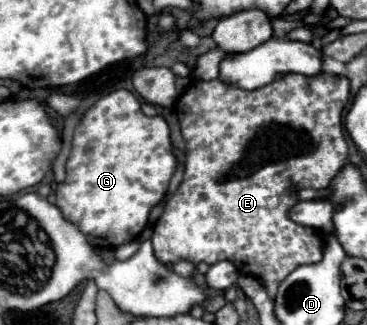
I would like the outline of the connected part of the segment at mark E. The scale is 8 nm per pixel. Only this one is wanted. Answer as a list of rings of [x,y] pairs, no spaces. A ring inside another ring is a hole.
[[[289,73],[289,75],[283,75],[283,77],[279,77],[279,79],[277,79],[277,81],[273,81],[273,83],[269,83],[269,85],[265,85],[265,87],[261,87],[261,89],[253,89],[253,91],[245,91],[245,89],[239,89],[239,87],[231,87],[231,85],[227,85],[227,83],[223,83],[223,81],[219,81],[219,79],[213,79],[213,81],[195,81],[195,83],[193,83],[193,85],[191,85],[191,87],[189,87],[189,89],[187,89],[187,91],[185,91],[185,93],[183,93],[183,95],[181,95],[181,99],[179,99],[179,111],[181,111],[181,117],[179,117],[179,123],[181,123],[181,135],[183,135],[183,139],[185,139],[185,175],[183,175],[183,181],[181,181],[181,185],[179,185],[179,187],[177,187],[177,191],[175,191],[175,193],[173,193],[173,195],[171,195],[171,197],[169,197],[169,199],[167,199],[167,203],[165,203],[165,209],[163,209],[163,215],[161,215],[161,217],[159,217],[159,219],[157,219],[157,223],[155,223],[155,227],[153,227],[153,237],[151,237],[151,241],[153,241],[153,251],[155,251],[155,257],[157,257],[157,259],[159,259],[159,261],[161,261],[161,263],[163,263],[163,265],[169,265],[169,263],[171,263],[171,265],[173,265],[173,263],[177,263],[177,261],[191,261],[191,263],[195,263],[195,265],[197,265],[197,263],[201,263],[201,261],[205,261],[205,263],[209,263],[209,265],[213,265],[213,263],[219,263],[219,261],[231,261],[231,263],[233,263],[233,265],[235,265],[235,267],[237,267],[237,271],[239,271],[239,273],[241,273],[241,275],[253,275],[253,277],[257,277],[257,279],[261,279],[261,283],[263,283],[263,287],[265,287],[265,289],[267,289],[267,295],[269,295],[269,297],[271,297],[271,299],[273,299],[273,297],[275,297],[275,291],[277,291],[277,287],[279,287],[279,283],[281,283],[281,281],[283,281],[283,279],[285,279],[285,277],[287,277],[287,275],[289,275],[289,273],[291,273],[291,271],[293,271],[293,269],[295,269],[295,267],[299,267],[299,265],[309,265],[309,263],[319,263],[319,261],[321,261],[321,259],[323,259],[323,241],[321,241],[321,237],[319,237],[319,235],[317,235],[317,231],[315,231],[315,229],[311,229],[311,227],[301,227],[301,225],[297,225],[297,223],[293,223],[293,221],[291,221],[291,219],[289,219],[289,217],[287,217],[287,211],[289,211],[289,209],[291,209],[291,207],[293,207],[293,205],[295,205],[295,201],[297,201],[297,199],[295,199],[295,195],[293,195],[293,191],[291,191],[291,189],[293,189],[293,187],[295,187],[295,185],[297,185],[297,187],[311,187],[311,189],[325,189],[325,187],[327,187],[327,185],[329,185],[329,181],[331,181],[331,179],[333,179],[333,177],[335,177],[335,175],[337,175],[337,171],[339,171],[339,169],[341,169],[341,167],[343,167],[343,165],[345,165],[345,163],[347,163],[347,143],[345,143],[345,137],[343,137],[343,127],[341,127],[341,113],[343,113],[343,107],[345,107],[345,103],[347,103],[347,99],[349,99],[349,81],[295,81],[295,75],[293,75],[293,73]],[[273,177],[283,177],[283,183],[275,183],[275,181],[273,181]]]

